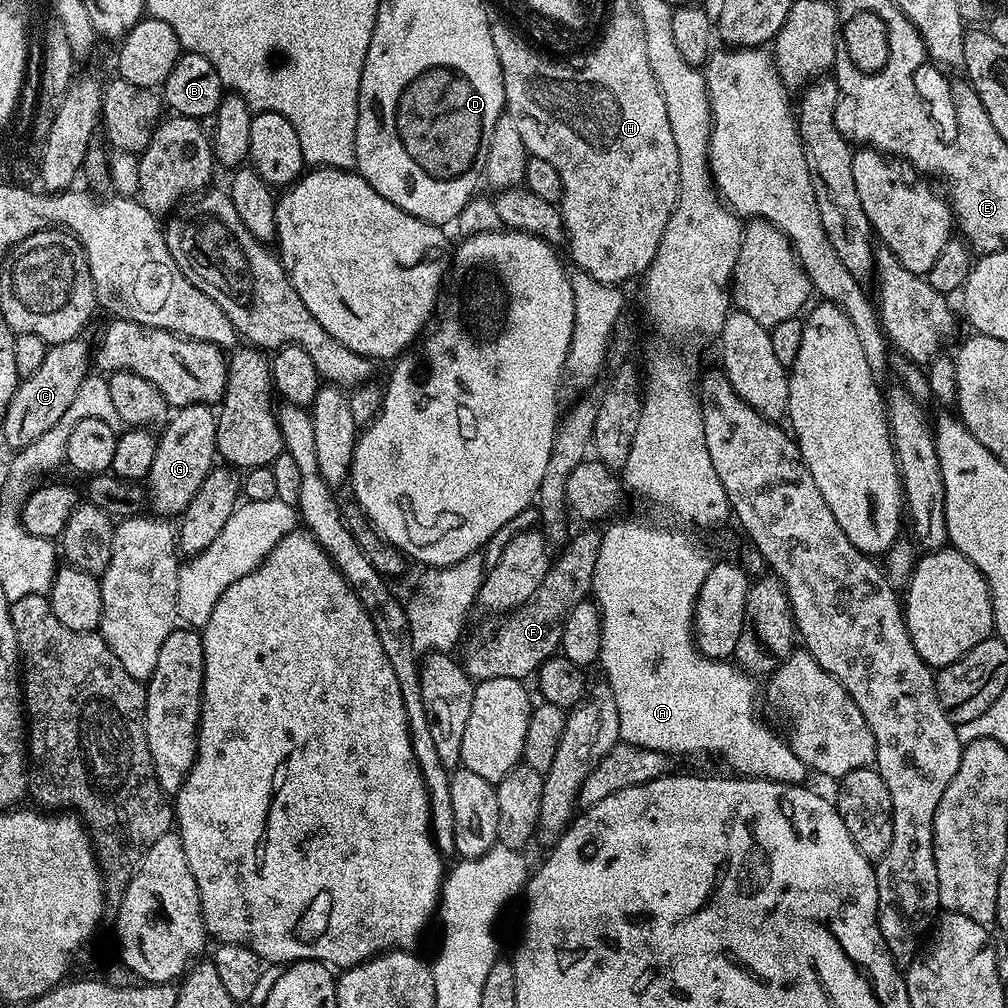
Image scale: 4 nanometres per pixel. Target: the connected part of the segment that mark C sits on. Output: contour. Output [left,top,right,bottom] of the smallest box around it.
[2,338,90,450]

